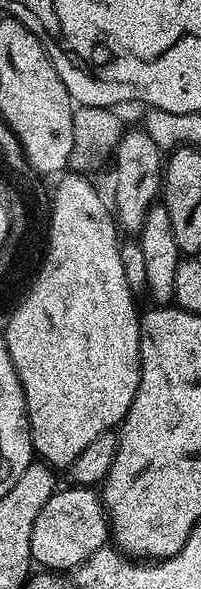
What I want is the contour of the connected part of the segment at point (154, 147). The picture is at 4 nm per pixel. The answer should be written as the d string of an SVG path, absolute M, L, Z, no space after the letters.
M137 130L137 132L126 131L122 135L121 139L117 141L117 147L112 153L111 161L113 160L113 200L111 196L111 204L115 209L115 219L122 229L125 228L129 231L129 234L140 233L141 227L143 226L143 218L147 218L147 210L151 207L152 204L158 203L159 197L163 192L163 149L157 145L156 142L151 138L151 134L147 134L143 130Z

